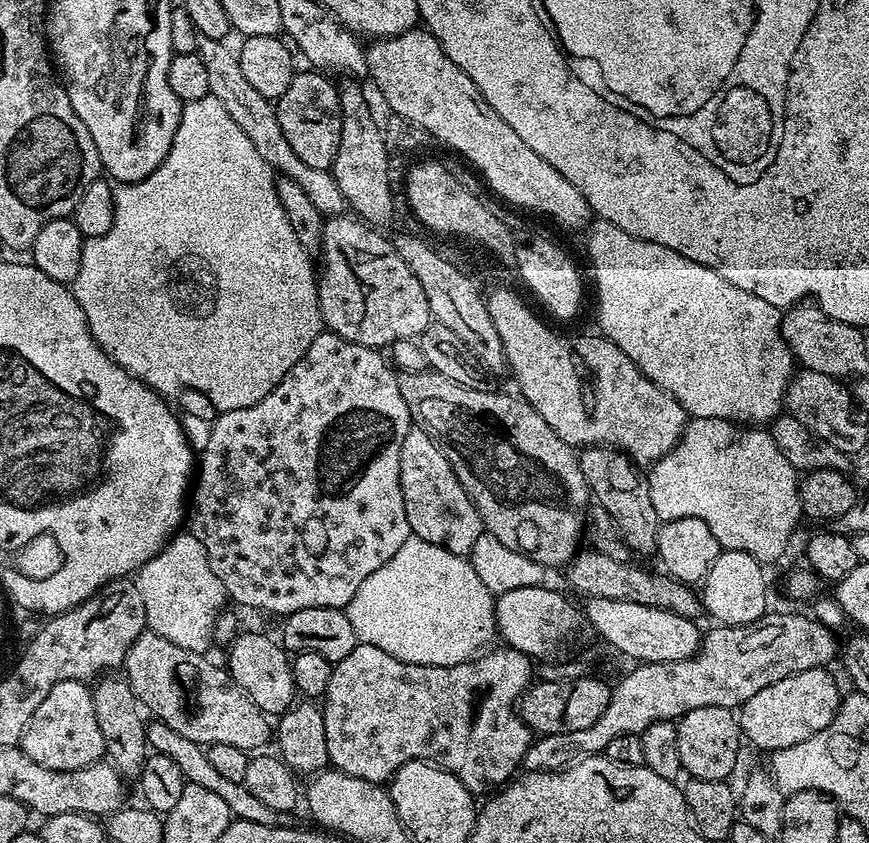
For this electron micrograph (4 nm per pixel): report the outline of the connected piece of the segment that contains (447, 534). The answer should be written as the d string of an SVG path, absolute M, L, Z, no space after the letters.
M415 426L409 428L406 438L402 438L400 481L412 535L434 546L442 546L455 556L467 557L474 542L485 535L484 523L474 502L466 490L462 490L462 482L458 482L446 454L442 454L430 434Z

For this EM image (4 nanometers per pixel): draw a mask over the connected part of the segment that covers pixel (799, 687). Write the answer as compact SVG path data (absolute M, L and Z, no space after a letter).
M828 668L802 670L797 676L787 676L774 682L774 686L766 686L766 690L758 690L754 698L738 709L743 739L771 754L786 746L806 742L806 738L814 738L818 730L824 730L830 724L840 708L842 691L830 673Z

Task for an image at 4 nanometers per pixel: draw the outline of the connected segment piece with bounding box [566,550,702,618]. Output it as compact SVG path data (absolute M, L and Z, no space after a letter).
M581 550L566 565L568 584L574 591L581 592L581 597L584 598L589 596L614 598L618 602L638 602L642 606L654 606L693 618L701 615L702 600L695 587L676 580L669 574L659 576L656 572L647 572L646 569L639 568L638 565L632 563L631 559L610 558L604 552Z

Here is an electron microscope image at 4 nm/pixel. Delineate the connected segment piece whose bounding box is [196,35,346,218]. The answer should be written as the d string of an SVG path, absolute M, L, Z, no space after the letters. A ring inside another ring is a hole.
M201 35L196 37L196 52L202 58L202 62L206 66L206 75L210 78L210 94L214 98L218 98L218 102L222 102L222 106L226 106L230 118L234 118L234 122L238 122L242 134L246 134L246 138L250 138L254 150L258 150L258 154L262 154L262 158L268 163L269 168L275 170L280 176L290 178L298 186L302 186L302 191L309 196L310 202L314 202L314 206L318 206L318 210L324 217L341 215L345 211L346 203L331 171L326 168L306 166L306 162L302 162L302 158L298 158L298 154L294 154L294 150L290 150L290 146L282 134L282 126L278 126L273 101L262 98L262 94L258 94L258 90L254 90L254 86L250 86L249 80L242 74L239 55L233 49L231 52L226 45L228 44L224 40L211 40Z

